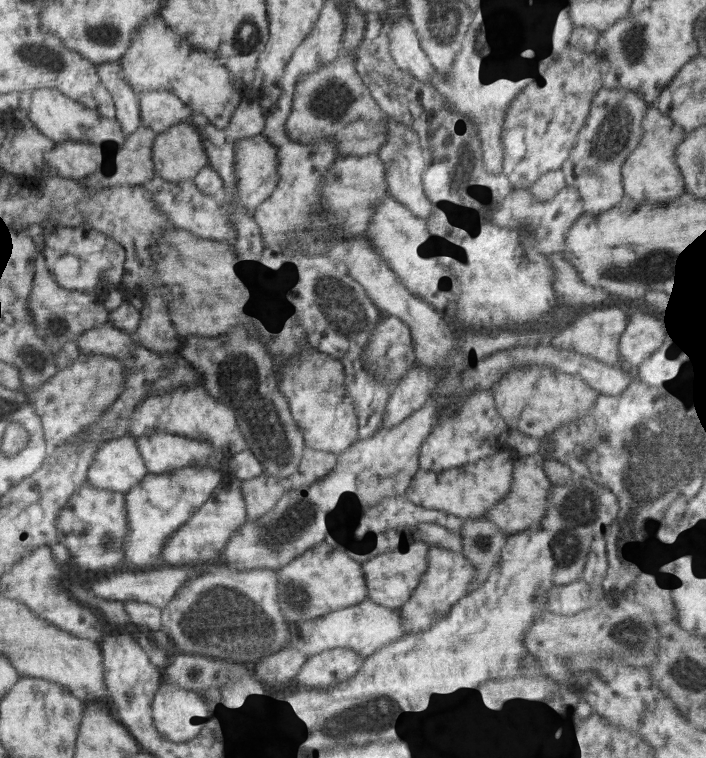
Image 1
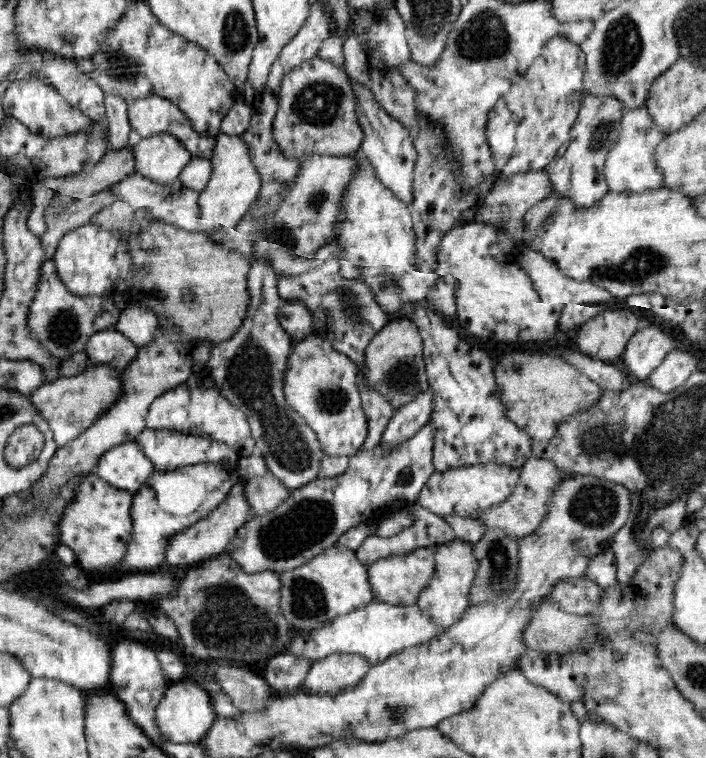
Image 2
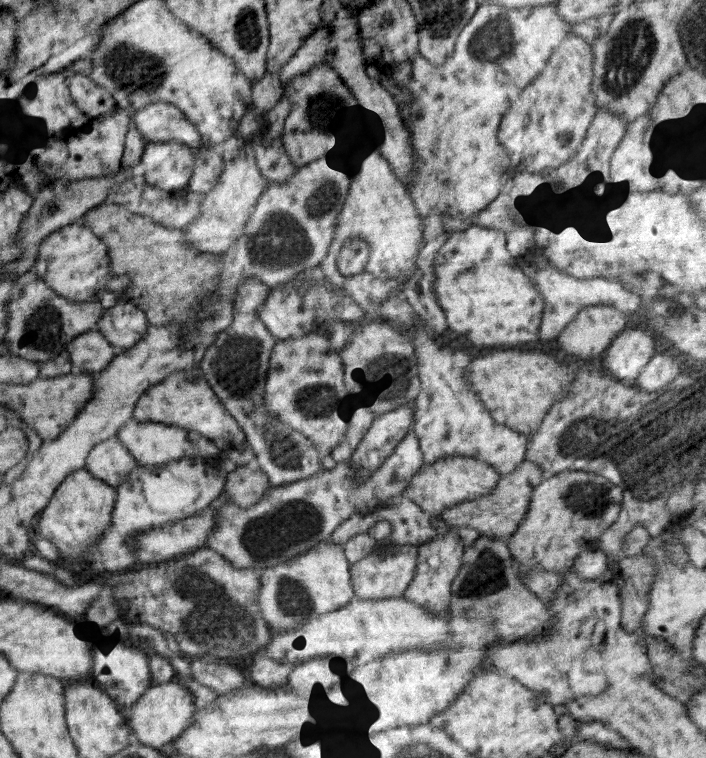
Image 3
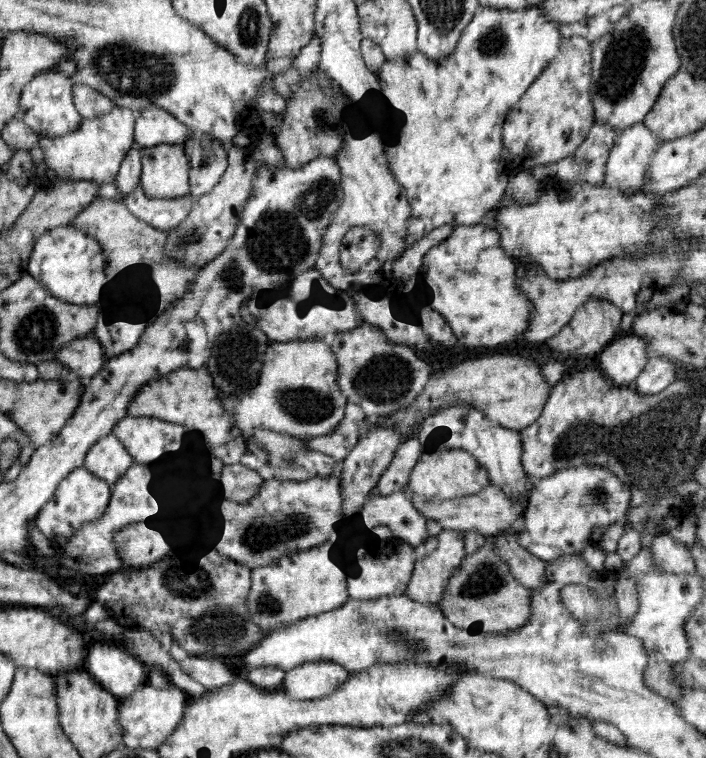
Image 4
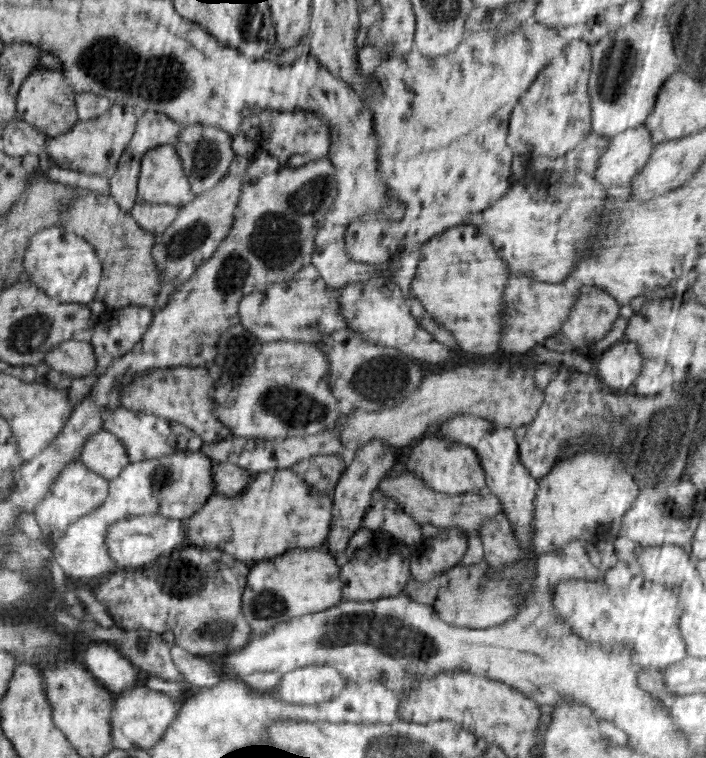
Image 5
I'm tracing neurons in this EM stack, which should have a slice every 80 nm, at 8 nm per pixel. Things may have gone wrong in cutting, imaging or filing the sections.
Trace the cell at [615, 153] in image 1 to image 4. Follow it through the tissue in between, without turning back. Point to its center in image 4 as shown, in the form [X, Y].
[587, 164]

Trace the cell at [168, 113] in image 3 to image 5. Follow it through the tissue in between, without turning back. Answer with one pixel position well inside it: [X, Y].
[151, 131]

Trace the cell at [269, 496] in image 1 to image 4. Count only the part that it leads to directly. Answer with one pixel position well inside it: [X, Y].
[239, 483]

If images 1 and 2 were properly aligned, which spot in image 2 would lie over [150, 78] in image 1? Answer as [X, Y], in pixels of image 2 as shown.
[138, 76]

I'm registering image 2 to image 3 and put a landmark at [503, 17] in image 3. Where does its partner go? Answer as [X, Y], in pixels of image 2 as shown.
[491, 15]

